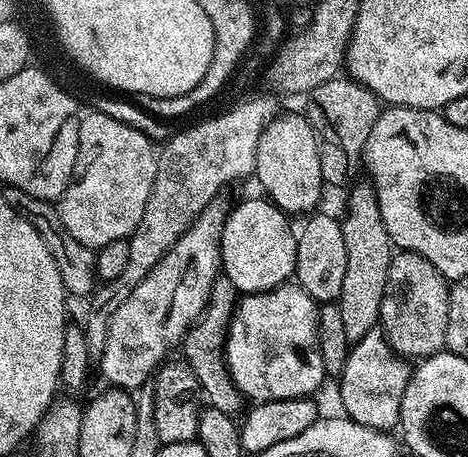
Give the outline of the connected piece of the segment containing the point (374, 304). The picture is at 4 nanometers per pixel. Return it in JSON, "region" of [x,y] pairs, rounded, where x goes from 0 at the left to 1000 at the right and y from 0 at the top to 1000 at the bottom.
{"region":[[[793,400],[769,403],[746,418],[744,462],[729,488],[744,575],[720,670],[733,694],[735,726],[754,753],[776,742],[810,707],[812,665],[827,635],[829,586],[835,584],[842,536],[821,495],[808,422]]]}

